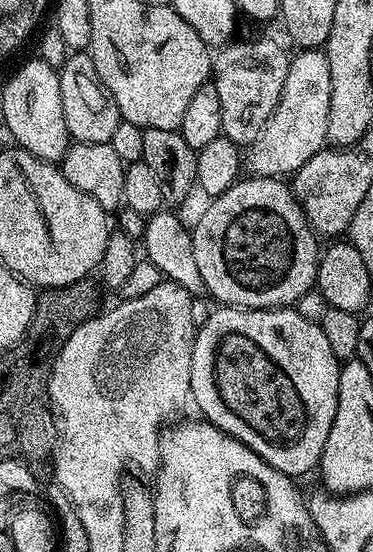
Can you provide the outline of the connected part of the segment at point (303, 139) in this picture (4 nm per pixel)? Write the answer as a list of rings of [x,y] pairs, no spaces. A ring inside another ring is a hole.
[[[318,48],[296,51],[290,57],[281,98],[269,122],[265,122],[265,130],[257,134],[253,143],[246,145],[246,171],[257,176],[287,178],[301,170],[313,154],[323,151],[328,143],[329,94],[333,94],[333,86],[326,51]]]

